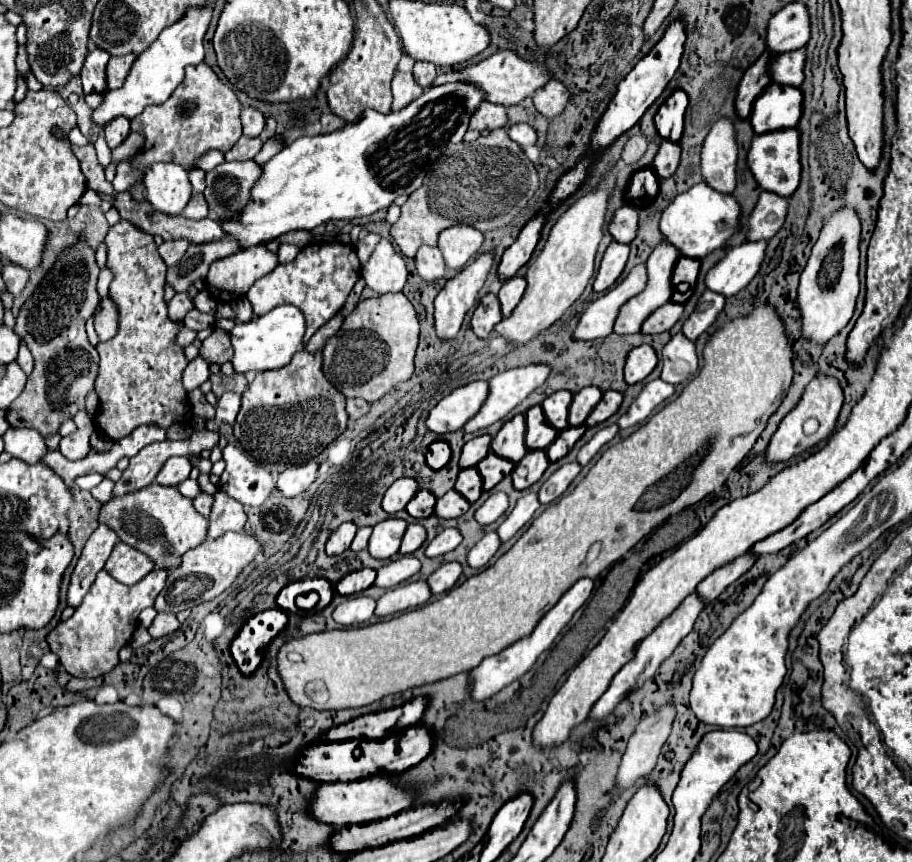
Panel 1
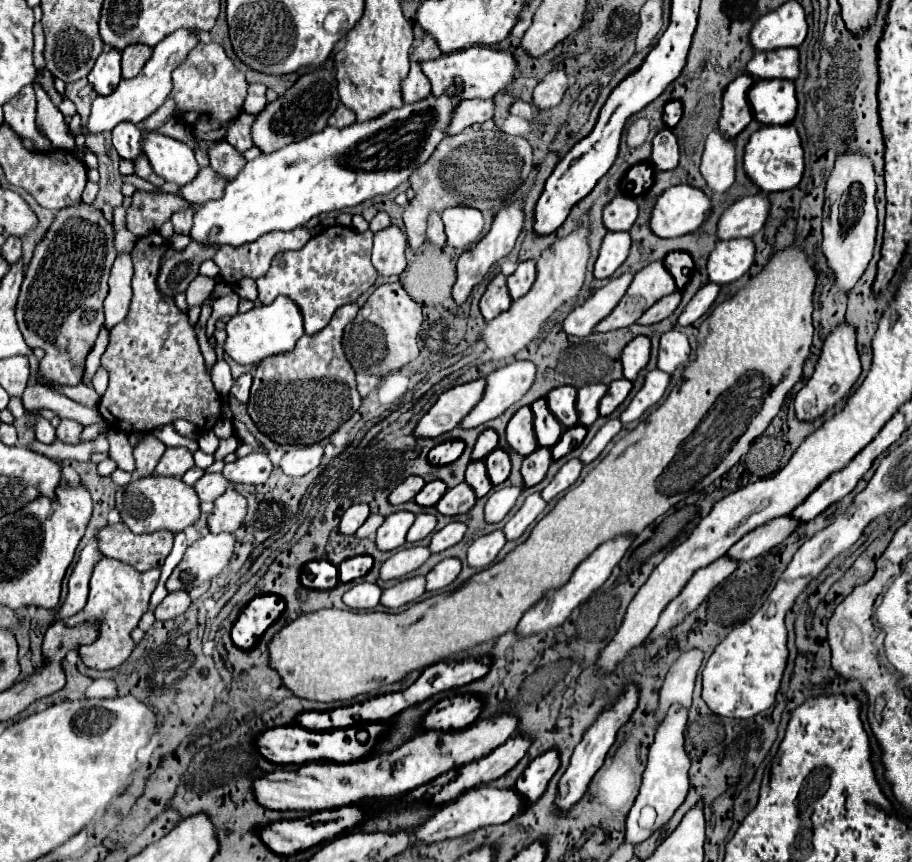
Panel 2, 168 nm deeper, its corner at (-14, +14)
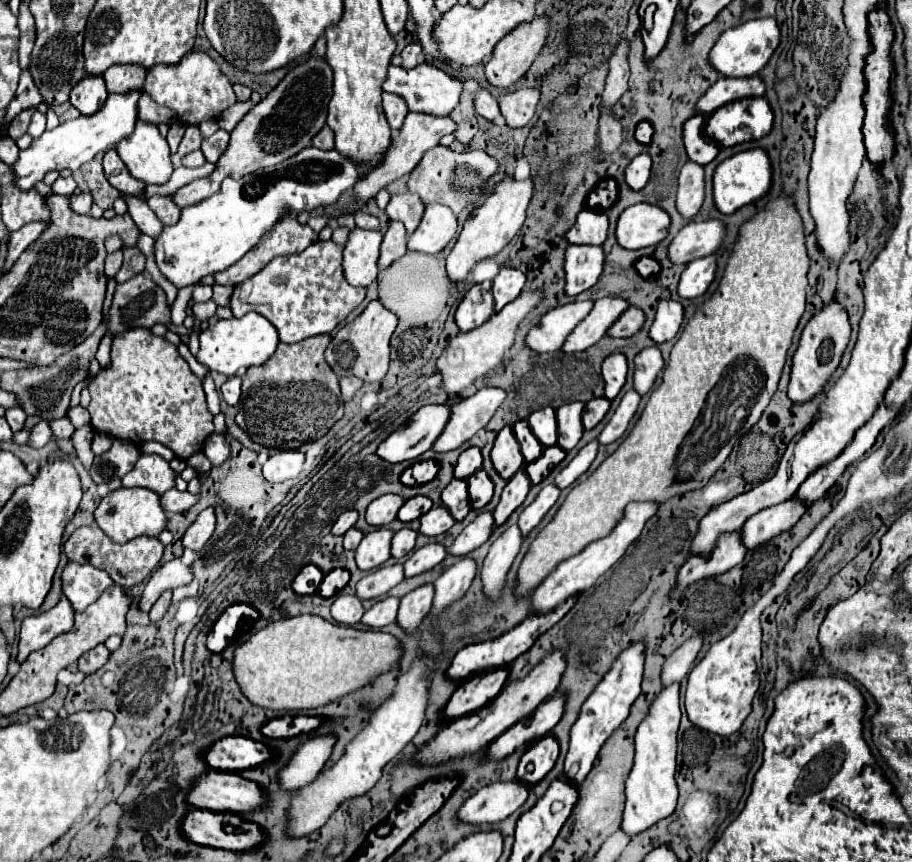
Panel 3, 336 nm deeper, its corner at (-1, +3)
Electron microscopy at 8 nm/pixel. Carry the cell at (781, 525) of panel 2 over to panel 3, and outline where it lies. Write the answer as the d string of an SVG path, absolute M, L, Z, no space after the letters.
M795 499L769 507L767 511L761 511L759 515L747 519L741 531L741 543L747 549L757 549L769 539L789 531L801 519L803 513L805 513L803 503L795 503Z

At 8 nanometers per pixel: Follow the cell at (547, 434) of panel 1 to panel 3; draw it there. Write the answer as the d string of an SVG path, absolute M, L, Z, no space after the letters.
M523 419L517 421L517 423L513 425L513 433L515 433L515 439L517 439L519 445L521 445L523 457L527 459L525 463L535 461L535 459L543 453L543 447L541 447L541 443L537 443L537 439L535 439L533 431L529 429L529 423L527 423L527 421L523 421Z

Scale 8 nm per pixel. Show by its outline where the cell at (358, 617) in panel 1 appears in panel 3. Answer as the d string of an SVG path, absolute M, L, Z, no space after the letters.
M337 595L331 605L331 615L341 625L355 625L361 621L365 609L355 595Z

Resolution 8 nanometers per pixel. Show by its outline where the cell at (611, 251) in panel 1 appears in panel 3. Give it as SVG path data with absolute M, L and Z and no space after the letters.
M571 245L565 251L565 273L567 273L567 295L579 295L591 289L605 265L605 251L603 247L595 245Z

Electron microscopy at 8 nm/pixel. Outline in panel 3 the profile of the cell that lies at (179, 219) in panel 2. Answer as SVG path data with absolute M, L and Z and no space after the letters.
M151 197L149 201L149 207L155 211L155 215L159 217L159 221L163 225L175 225L179 221L179 215L181 215L181 209L177 209L173 203L171 203L171 197Z

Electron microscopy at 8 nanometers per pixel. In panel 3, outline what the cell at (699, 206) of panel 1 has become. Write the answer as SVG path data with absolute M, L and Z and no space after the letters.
M653 203L627 207L617 223L617 241L625 249L645 249L661 243L669 233L669 213Z

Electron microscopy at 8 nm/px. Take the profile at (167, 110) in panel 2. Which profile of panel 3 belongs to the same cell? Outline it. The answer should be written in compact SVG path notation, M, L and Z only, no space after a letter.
M147 93L141 95L139 99L139 119L143 119L145 123L171 123L175 119L175 113L167 107L159 107L159 103L155 103Z

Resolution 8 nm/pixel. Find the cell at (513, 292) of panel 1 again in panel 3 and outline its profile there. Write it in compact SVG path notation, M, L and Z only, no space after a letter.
M503 267L499 275L493 281L493 299L495 299L495 311L501 311L507 303L519 297L521 289L525 285L525 275L519 269Z

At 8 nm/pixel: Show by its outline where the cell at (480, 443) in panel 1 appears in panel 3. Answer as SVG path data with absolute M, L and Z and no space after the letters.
M469 447L459 455L459 461L455 465L455 477L467 479L479 469L481 469L481 451L479 447Z

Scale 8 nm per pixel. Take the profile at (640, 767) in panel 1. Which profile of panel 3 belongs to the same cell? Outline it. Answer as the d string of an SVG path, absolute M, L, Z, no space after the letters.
M701 637L687 639L679 649L675 649L661 671L661 685L669 687L673 683L681 683L681 679L691 671L691 665L701 649Z

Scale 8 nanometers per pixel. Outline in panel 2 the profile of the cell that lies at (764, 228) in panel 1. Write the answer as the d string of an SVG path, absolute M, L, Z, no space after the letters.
M766 194L740 198L722 212L716 226L716 236L720 240L752 238L764 226L768 218L768 210L770 210L770 202Z

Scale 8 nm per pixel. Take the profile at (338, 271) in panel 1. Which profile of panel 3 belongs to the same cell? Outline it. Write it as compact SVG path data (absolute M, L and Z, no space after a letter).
M315 241L299 255L273 259L257 275L235 285L229 307L235 317L249 311L261 313L275 325L283 343L297 343L319 333L331 333L363 299L365 289L349 285L343 275L343 247L333 241Z

